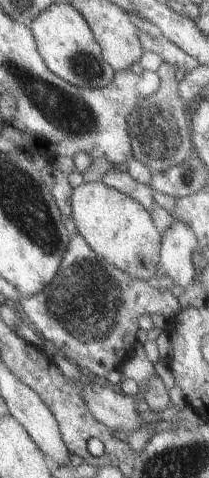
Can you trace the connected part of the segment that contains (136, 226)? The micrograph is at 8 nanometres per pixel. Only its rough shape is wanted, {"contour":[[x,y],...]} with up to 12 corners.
{"contour":[[102,182],[71,189],[71,221],[98,257],[156,277],[163,231]]}

